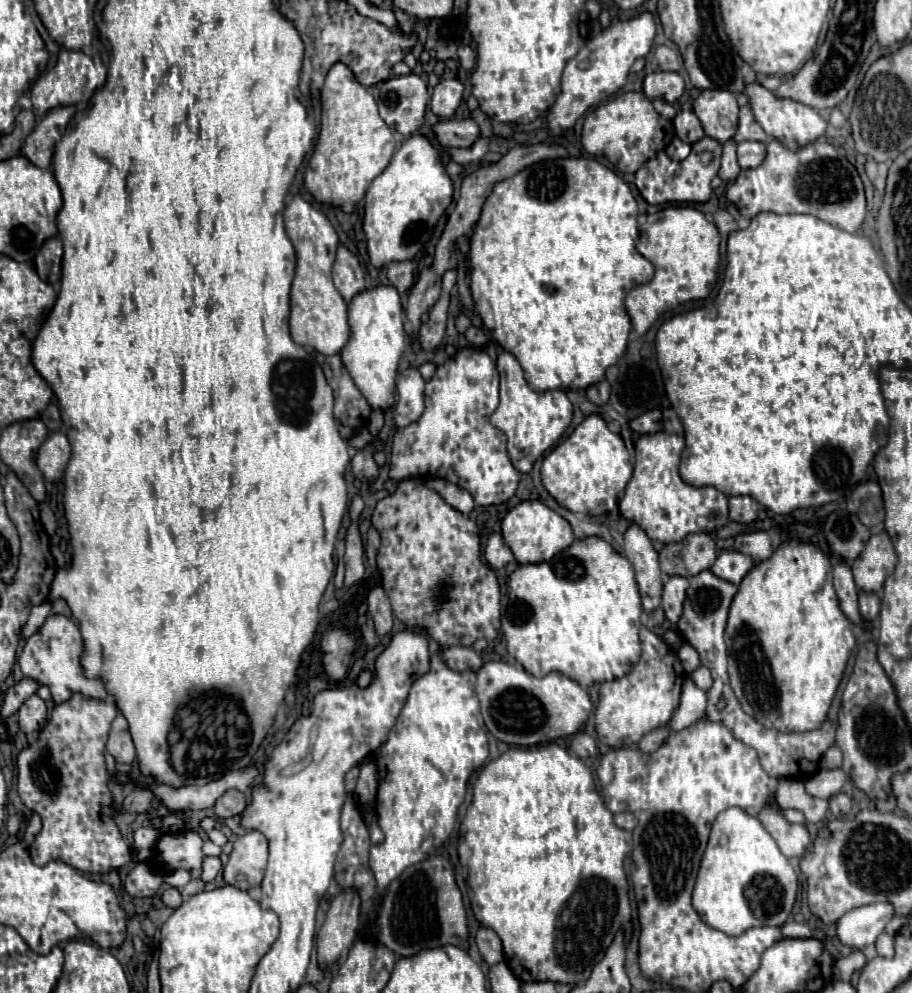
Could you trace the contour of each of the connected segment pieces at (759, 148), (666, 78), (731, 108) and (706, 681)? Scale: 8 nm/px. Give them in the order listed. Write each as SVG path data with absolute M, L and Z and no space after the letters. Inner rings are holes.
M741 142L737 146L737 160L741 168L757 168L767 154L765 142Z
M653 72L643 82L643 92L649 100L663 98L665 102L675 102L685 90L685 80L677 72Z
M703 90L693 102L693 112L697 114L707 136L721 140L731 140L737 130L739 106L735 94L727 90Z
M699 666L697 670L693 670L693 672L689 674L689 678L691 678L693 684L695 684L697 688L701 688L701 690L709 690L709 686L711 686L711 672L709 672L705 666Z

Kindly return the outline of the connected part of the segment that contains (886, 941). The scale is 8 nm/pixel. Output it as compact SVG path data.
M881 934L879 938L877 938L877 942L875 942L875 946L877 946L877 954L879 956L885 956L885 958L891 958L891 946L893 946L893 936L889 936L889 934Z

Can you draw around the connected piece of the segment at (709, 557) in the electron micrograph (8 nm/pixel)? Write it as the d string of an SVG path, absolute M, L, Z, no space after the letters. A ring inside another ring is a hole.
M695 532L681 542L667 544L659 554L661 572L667 576L691 578L715 562L715 542L707 532Z

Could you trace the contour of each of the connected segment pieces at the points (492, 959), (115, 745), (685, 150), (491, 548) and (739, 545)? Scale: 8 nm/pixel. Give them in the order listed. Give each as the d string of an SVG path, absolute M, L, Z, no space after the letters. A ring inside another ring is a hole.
M479 928L477 934L475 934L475 942L477 942L477 948L479 948L483 960L489 966L493 966L493 964L497 964L497 962L501 962L505 958L501 940L491 928Z
M121 714L113 720L109 742L107 742L107 752L121 764L131 764L135 760L135 748L127 730L127 720Z
M673 138L673 142L667 146L667 154L673 158L673 160L685 160L691 152L691 146L679 138Z
M499 532L489 536L489 542L485 546L485 558L487 558L489 566L495 570L505 568L513 560L513 552L511 552L511 548L507 548L507 544L503 542Z
M749 532L749 534L737 534L735 536L735 550L751 556L755 562L759 560L767 560L767 556L771 556L773 546L769 540L767 532Z

